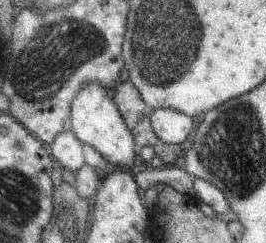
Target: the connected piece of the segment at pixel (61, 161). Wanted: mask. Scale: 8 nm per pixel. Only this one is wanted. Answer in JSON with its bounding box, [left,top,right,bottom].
[52,131,86,173]

